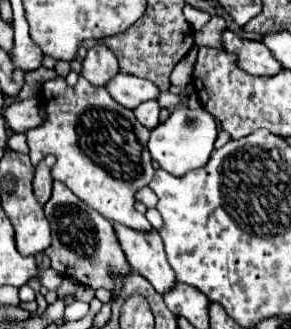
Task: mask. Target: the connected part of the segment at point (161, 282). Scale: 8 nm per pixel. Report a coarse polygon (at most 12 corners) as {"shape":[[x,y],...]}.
{"shape":[[112,226],[130,268],[160,294],[176,276],[158,230]]}

